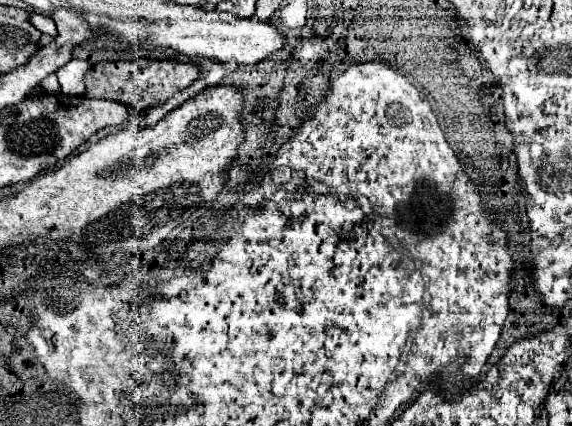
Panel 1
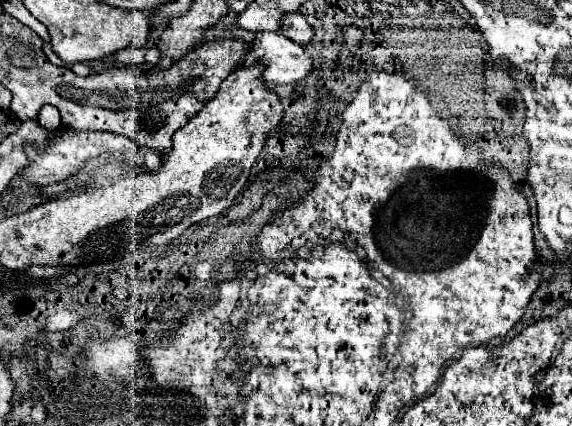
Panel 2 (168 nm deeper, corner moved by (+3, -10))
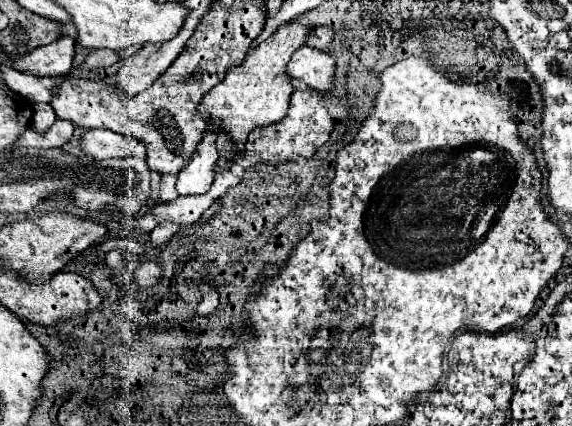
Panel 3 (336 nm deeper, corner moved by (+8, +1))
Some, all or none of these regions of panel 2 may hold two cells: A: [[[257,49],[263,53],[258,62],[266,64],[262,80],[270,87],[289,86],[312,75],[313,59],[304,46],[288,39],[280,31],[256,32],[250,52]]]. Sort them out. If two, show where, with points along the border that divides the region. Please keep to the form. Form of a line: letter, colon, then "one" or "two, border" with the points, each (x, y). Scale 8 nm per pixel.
A: one

